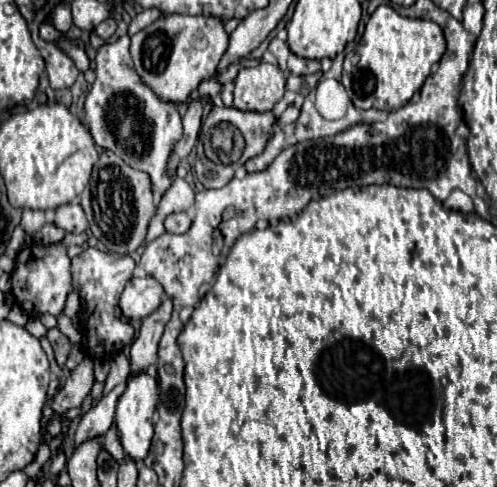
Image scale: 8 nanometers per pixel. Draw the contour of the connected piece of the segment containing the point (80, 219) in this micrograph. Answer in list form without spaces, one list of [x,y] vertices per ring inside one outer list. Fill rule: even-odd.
[[[71,202],[71,204],[63,204],[55,210],[55,222],[57,228],[65,230],[67,234],[81,234],[87,230],[87,220],[85,220],[85,212],[79,206],[79,202]]]

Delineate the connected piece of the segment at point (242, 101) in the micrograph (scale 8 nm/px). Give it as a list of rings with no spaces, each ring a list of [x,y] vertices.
[[[259,64],[239,70],[235,78],[235,108],[245,112],[269,112],[285,94],[285,76],[279,66]]]

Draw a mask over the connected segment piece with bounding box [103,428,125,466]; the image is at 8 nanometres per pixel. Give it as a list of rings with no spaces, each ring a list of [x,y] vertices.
[[[111,428],[111,430],[103,436],[103,440],[105,440],[105,450],[117,460],[119,466],[123,466],[123,464],[125,464],[125,452],[123,452],[123,448],[121,448],[121,442],[119,442],[119,436],[117,436],[117,430]]]

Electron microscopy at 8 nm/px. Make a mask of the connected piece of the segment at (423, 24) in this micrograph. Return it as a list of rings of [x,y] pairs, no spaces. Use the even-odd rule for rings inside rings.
[[[379,6],[363,32],[359,42],[359,64],[343,64],[343,86],[359,110],[385,110],[393,112],[405,106],[415,90],[419,90],[425,78],[431,74],[431,66],[437,64],[445,52],[445,36],[435,22],[399,16],[391,6]]]

